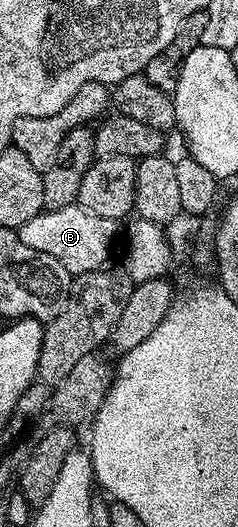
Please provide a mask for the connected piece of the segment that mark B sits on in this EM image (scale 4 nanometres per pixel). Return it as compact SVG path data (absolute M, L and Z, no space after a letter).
M73 204L57 210L45 209L38 216L34 216L34 220L26 220L26 224L20 226L18 233L22 244L27 244L37 252L46 252L46 256L54 256L54 260L58 260L58 264L62 264L62 268L66 268L69 274L83 276L101 269L107 263L104 261L111 256L112 245L116 242L116 226L118 226L117 219L94 216L83 206Z

